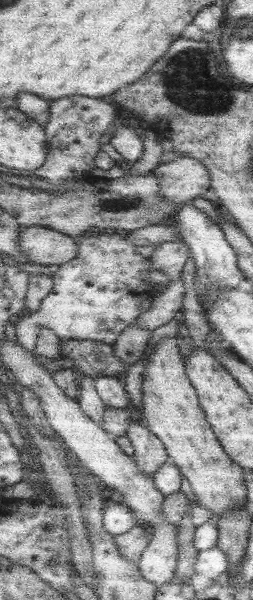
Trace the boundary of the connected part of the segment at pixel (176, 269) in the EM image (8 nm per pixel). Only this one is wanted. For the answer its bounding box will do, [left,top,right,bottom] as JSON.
[147,241,189,281]

